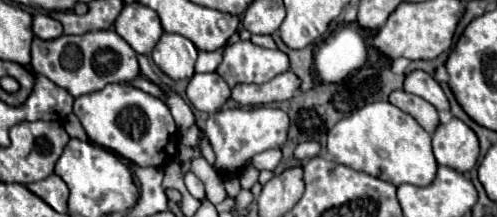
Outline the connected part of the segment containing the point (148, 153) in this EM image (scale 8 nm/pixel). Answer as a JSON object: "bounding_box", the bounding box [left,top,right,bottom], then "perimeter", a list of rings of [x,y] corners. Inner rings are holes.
{"bounding_box":[73,85,177,167],"perimeter":[[[107,85],[105,89],[101,91],[93,91],[93,93],[87,93],[87,95],[81,95],[75,99],[75,105],[73,105],[73,113],[79,117],[89,141],[93,141],[95,145],[101,145],[105,149],[111,149],[113,153],[121,155],[123,159],[127,159],[131,165],[137,165],[137,167],[161,167],[165,163],[171,163],[175,157],[177,157],[177,125],[167,109],[167,105],[137,89],[137,87],[131,87],[131,85]]]}

